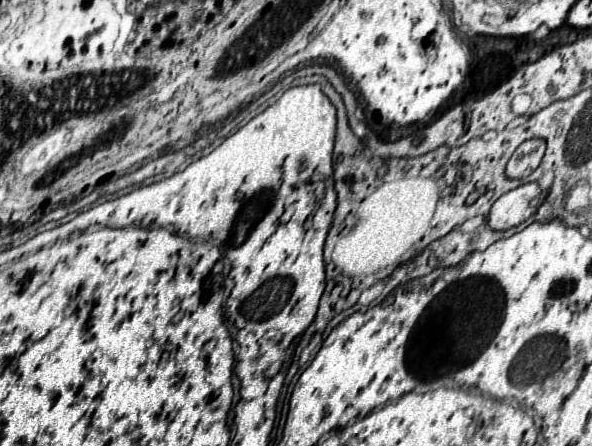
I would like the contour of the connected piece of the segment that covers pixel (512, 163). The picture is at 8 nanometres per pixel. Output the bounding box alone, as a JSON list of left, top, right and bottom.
[506,139,546,179]

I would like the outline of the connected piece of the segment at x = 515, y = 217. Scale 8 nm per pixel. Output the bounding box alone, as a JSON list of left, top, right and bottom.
[488,183,544,231]

